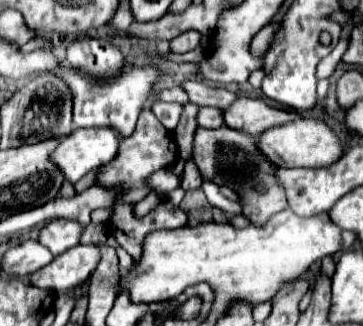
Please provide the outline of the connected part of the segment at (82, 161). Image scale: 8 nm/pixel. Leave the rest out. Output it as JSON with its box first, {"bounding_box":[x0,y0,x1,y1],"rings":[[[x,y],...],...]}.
{"bounding_box":[50,129,120,183],"rings":[[[76,129],[56,145],[50,161],[62,171],[66,181],[76,183],[90,169],[110,163],[118,153],[118,145],[120,135],[114,129]]]}

